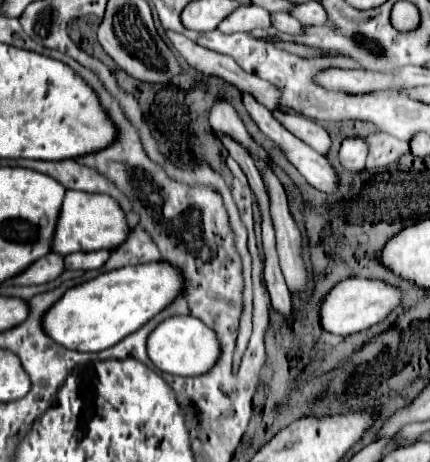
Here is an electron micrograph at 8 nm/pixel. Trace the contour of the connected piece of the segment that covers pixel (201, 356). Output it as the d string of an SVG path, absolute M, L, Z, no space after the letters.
M172 316L164 320L148 338L148 356L152 364L160 372L174 376L202 376L214 368L220 354L222 346L216 332L194 316Z

